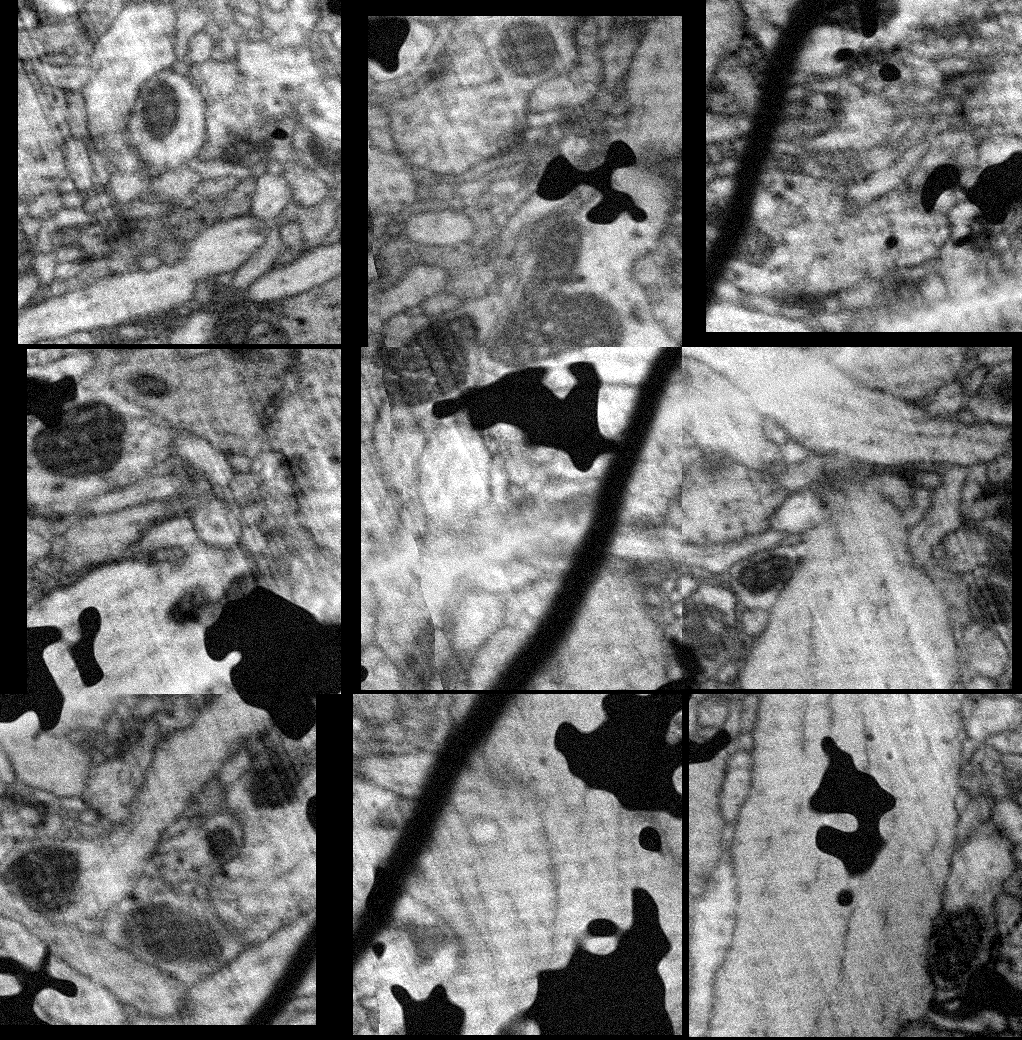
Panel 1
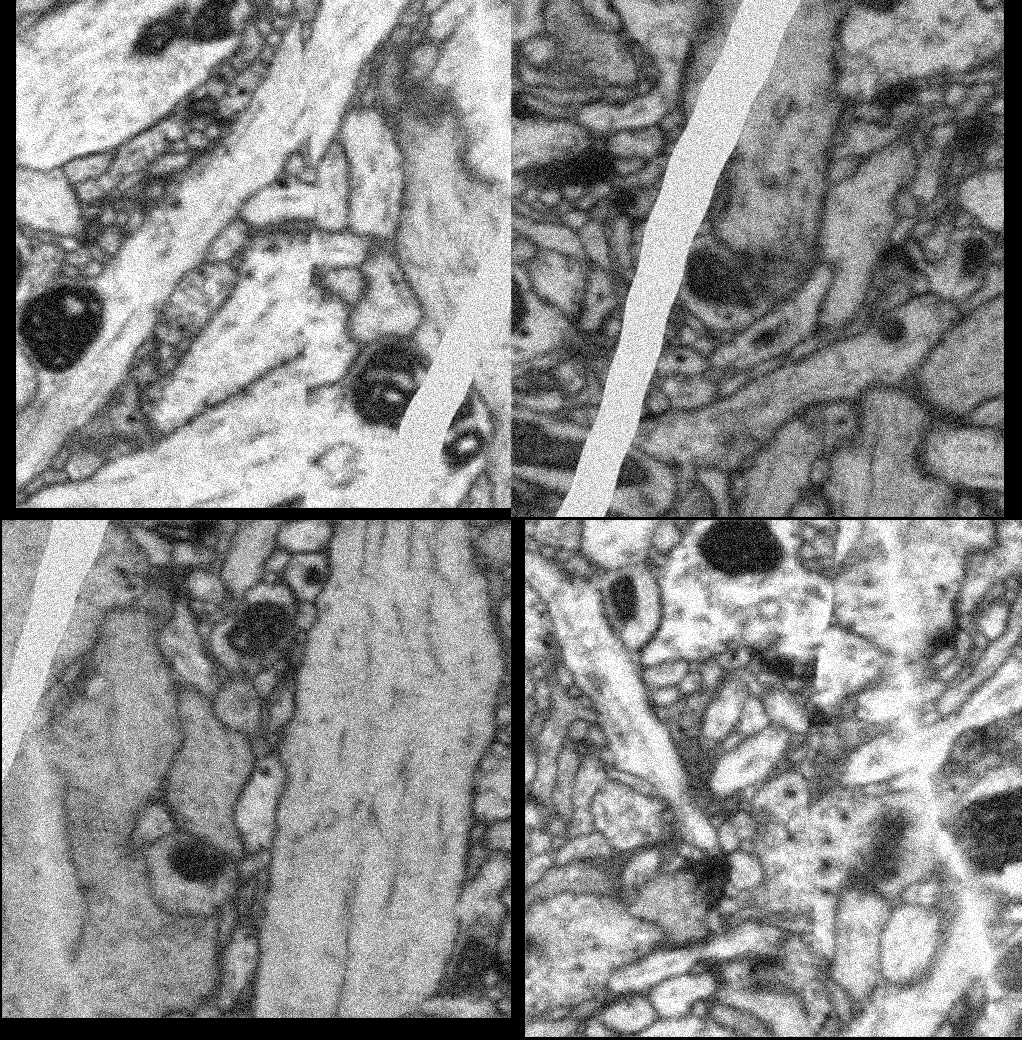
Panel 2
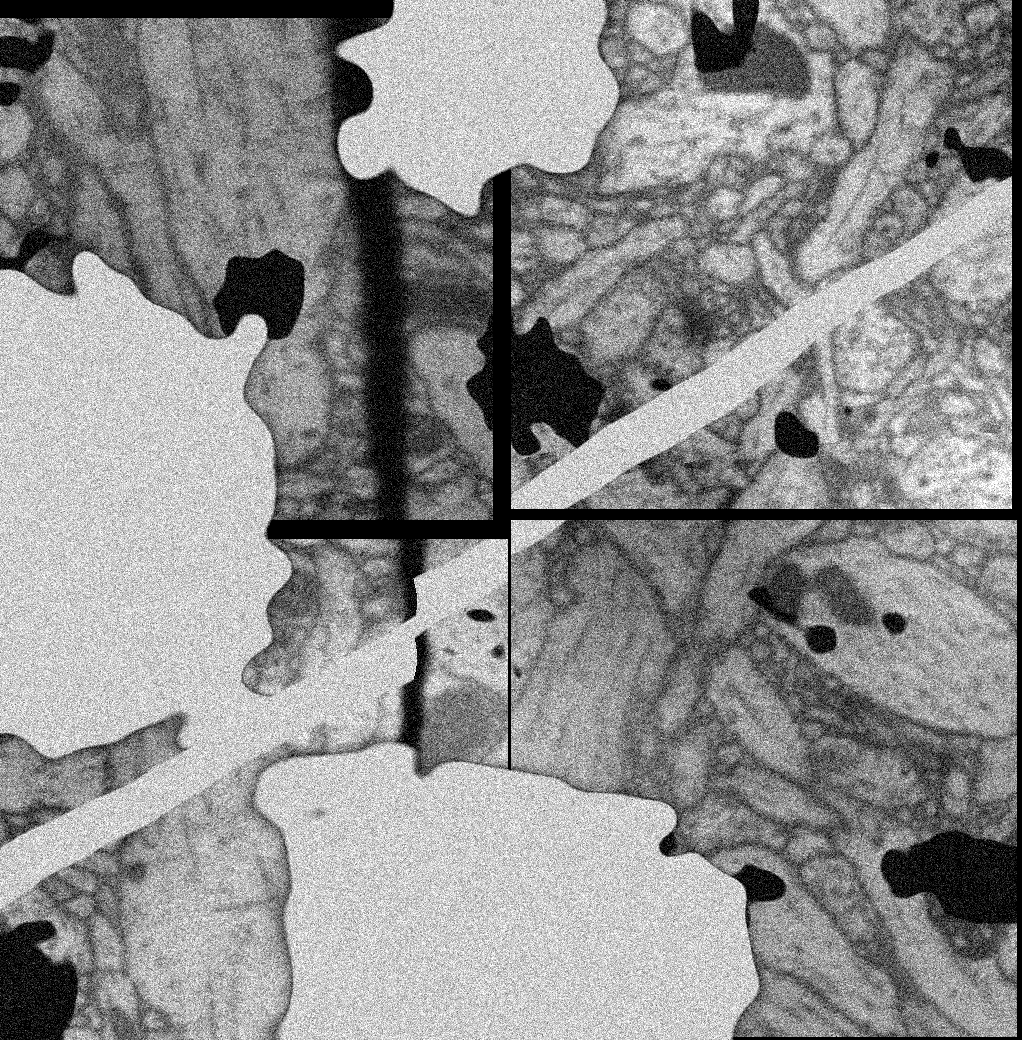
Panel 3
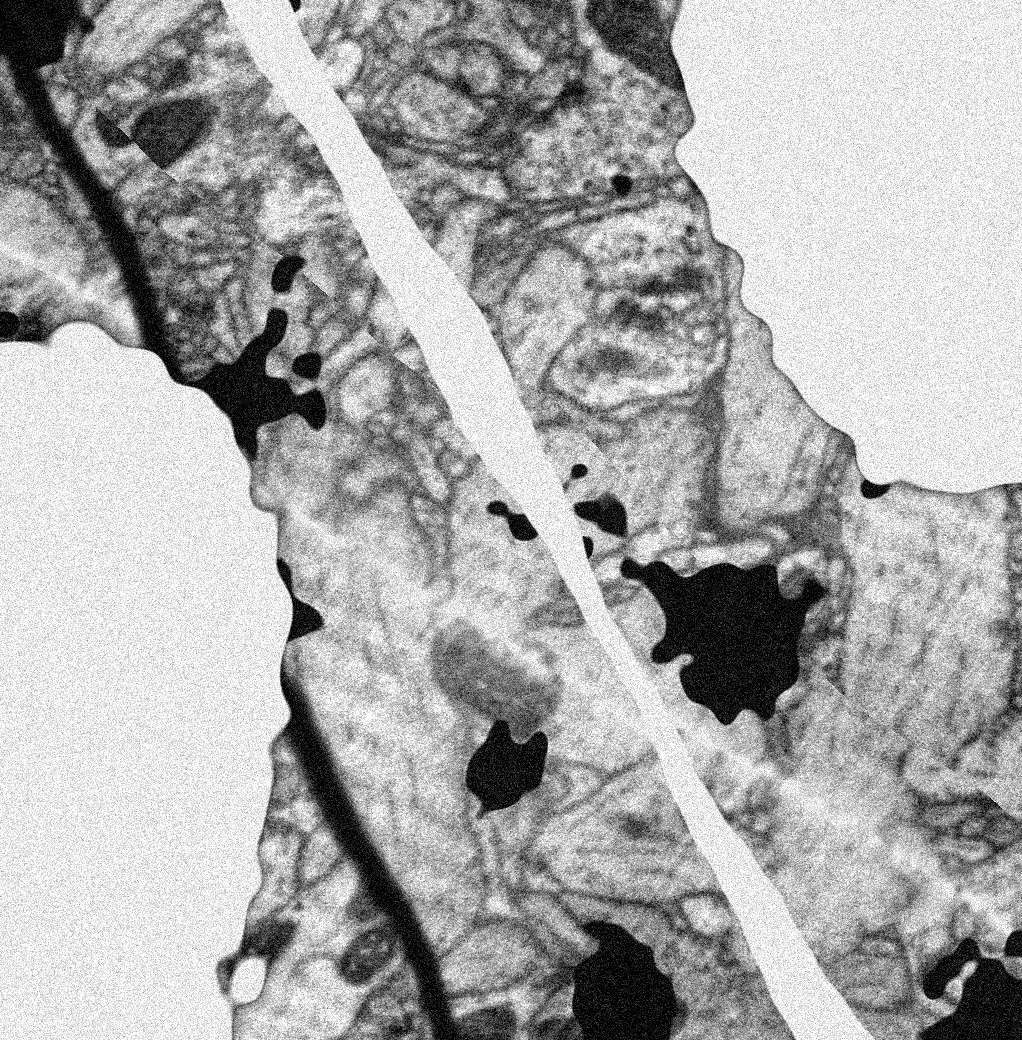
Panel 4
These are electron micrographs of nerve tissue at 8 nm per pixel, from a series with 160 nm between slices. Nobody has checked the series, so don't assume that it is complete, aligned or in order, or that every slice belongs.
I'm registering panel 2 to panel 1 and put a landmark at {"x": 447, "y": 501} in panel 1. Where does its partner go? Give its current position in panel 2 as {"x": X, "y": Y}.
{"x": 901, "y": 1000}

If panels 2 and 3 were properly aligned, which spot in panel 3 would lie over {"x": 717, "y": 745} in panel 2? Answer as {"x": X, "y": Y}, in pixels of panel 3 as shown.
{"x": 758, "y": 250}

